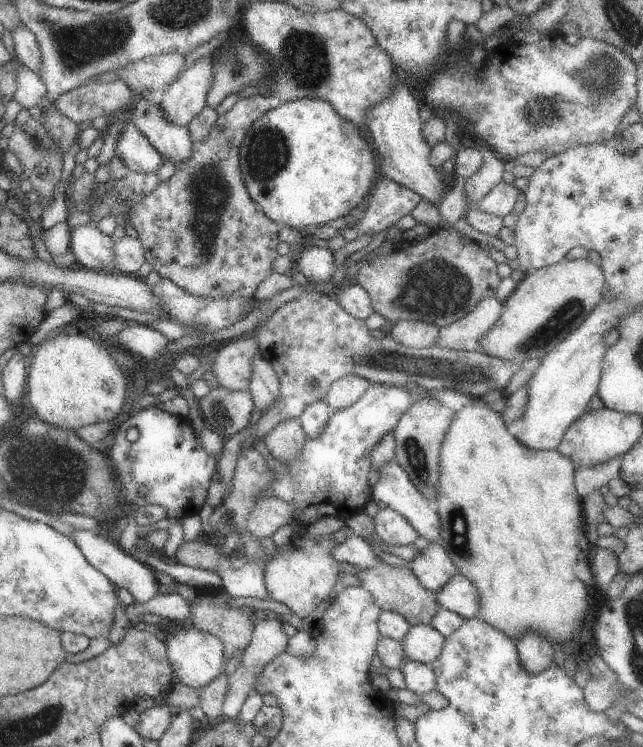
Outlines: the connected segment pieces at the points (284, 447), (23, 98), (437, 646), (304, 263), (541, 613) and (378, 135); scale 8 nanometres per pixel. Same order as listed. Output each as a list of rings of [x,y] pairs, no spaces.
[[[299,417],[286,418],[276,424],[263,440],[266,449],[278,460],[290,460],[296,456],[304,442],[304,432],[302,430]]]
[[[14,54],[14,63],[16,64],[16,92],[14,100],[22,108],[30,109],[34,105],[39,105],[47,94],[47,88],[40,76],[33,70],[20,63]]]
[[[414,624],[402,640],[404,656],[406,660],[430,665],[440,656],[444,640],[445,636],[430,624]]]
[[[324,243],[306,244],[296,260],[296,273],[304,274],[312,283],[329,282],[336,266],[333,251]]]
[[[485,403],[472,404],[472,406],[464,406],[460,410],[454,411],[452,422],[448,426],[448,432],[444,434],[442,446],[440,446],[440,456],[438,456],[438,464],[440,464],[440,478],[438,486],[436,486],[436,504],[437,513],[440,517],[440,544],[446,550],[446,554],[452,560],[452,564],[456,566],[458,573],[463,574],[474,586],[478,592],[478,600],[480,600],[480,610],[478,610],[478,618],[486,624],[490,624],[492,628],[498,628],[500,632],[504,632],[508,638],[516,640],[520,636],[524,636],[524,632],[538,632],[540,636],[548,638],[552,642],[552,646],[562,644],[562,640],[570,640],[577,629],[584,625],[584,613],[588,613],[588,591],[586,586],[576,578],[572,566],[574,562],[580,560],[584,554],[588,554],[586,548],[586,519],[584,516],[584,501],[579,496],[573,482],[573,474],[575,471],[572,460],[562,456],[556,450],[539,451],[530,450],[522,446],[516,437],[508,432],[504,420],[500,413],[488,408]]]
[[[399,77],[390,94],[390,98],[378,102],[374,108],[366,112],[366,126],[372,138],[372,148],[380,154],[379,173],[396,181],[419,194],[426,202],[436,204],[444,194],[444,177],[442,169],[434,168],[430,164],[432,147],[422,136],[424,122],[420,120],[421,101],[410,90],[414,90]]]

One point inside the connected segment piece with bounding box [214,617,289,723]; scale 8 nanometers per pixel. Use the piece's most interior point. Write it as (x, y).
(268, 639)

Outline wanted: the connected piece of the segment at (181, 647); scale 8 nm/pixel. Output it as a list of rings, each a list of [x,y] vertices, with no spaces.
[[[181,626],[178,632],[167,633],[165,645],[168,662],[172,667],[174,679],[190,686],[190,688],[202,688],[218,678],[225,668],[223,644],[210,632],[204,632],[200,628],[184,628]]]

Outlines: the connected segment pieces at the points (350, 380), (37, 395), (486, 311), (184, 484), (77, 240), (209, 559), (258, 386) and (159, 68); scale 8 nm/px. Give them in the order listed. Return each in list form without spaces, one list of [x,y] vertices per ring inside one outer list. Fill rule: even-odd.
[[[348,374],[335,380],[323,401],[331,410],[343,409],[354,404],[372,386],[366,378]]]
[[[60,334],[34,346],[25,393],[35,416],[55,427],[75,431],[83,426],[113,421],[126,402],[126,378],[110,352],[97,338]]]
[[[495,296],[481,300],[470,314],[445,327],[440,327],[433,346],[452,350],[480,351],[482,336],[496,324],[505,301]]]
[[[149,407],[144,408],[140,411],[138,411],[134,416],[128,417],[126,422],[123,422],[123,424],[120,426],[120,428],[117,429],[116,435],[115,435],[115,442],[112,444],[112,448],[110,450],[109,460],[110,463],[114,466],[115,472],[116,472],[116,483],[119,485],[120,496],[128,504],[133,504],[137,507],[138,511],[141,510],[147,510],[149,505],[152,504],[152,506],[162,506],[164,510],[166,510],[166,516],[168,518],[184,518],[186,516],[192,516],[193,514],[197,514],[204,504],[206,500],[206,495],[208,492],[208,487],[210,486],[210,483],[215,478],[215,472],[217,467],[217,457],[212,456],[211,454],[208,454],[202,446],[200,446],[200,441],[198,440],[198,437],[196,437],[196,433],[194,431],[194,428],[192,427],[191,420],[187,416],[182,415],[176,415],[171,414],[169,412],[165,412],[164,410],[157,407]],[[140,486],[146,487],[148,490],[147,494],[144,496],[140,496],[138,494],[138,488]]]
[[[91,222],[70,229],[69,250],[77,258],[77,265],[90,270],[114,272],[114,241]]]
[[[198,539],[182,542],[176,551],[175,560],[190,567],[217,572],[220,569],[221,554],[219,547],[199,542]]]
[[[260,355],[254,356],[252,378],[250,378],[247,390],[254,400],[256,415],[264,412],[280,396],[280,380],[278,380],[276,370],[272,363],[268,363]]]
[[[180,52],[162,53],[132,62],[116,70],[116,74],[135,96],[141,96],[146,90],[152,90],[155,99],[159,99],[170,85],[180,78],[184,64],[186,64],[185,56]]]

